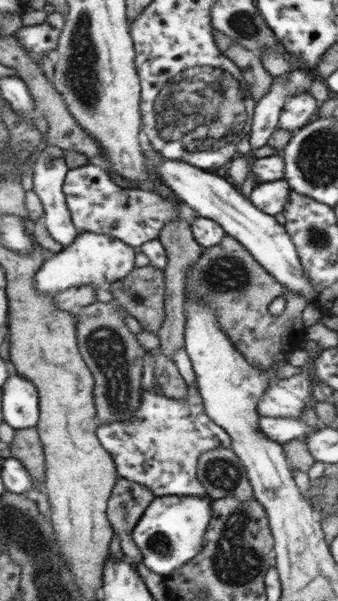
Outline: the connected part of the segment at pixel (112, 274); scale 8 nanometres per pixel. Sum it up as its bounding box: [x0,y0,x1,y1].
[33,231,137,295]

